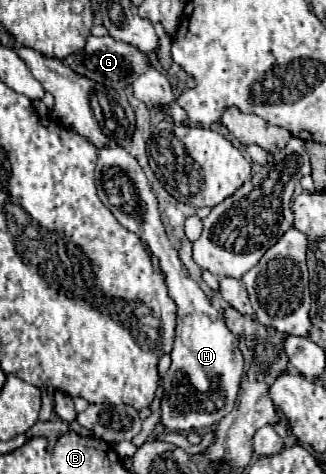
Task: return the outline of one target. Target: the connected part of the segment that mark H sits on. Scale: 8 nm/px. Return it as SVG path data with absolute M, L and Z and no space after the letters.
M123 148L99 150L95 170L95 184L101 202L111 210L121 226L137 234L147 250L157 256L169 298L177 304L175 346L171 350L171 368L163 376L161 424L171 432L201 432L225 418L237 400L239 382L243 374L243 356L237 346L237 336L227 328L223 316L207 300L195 280L189 278L175 246L171 244L161 222L157 198L147 182L137 158Z

